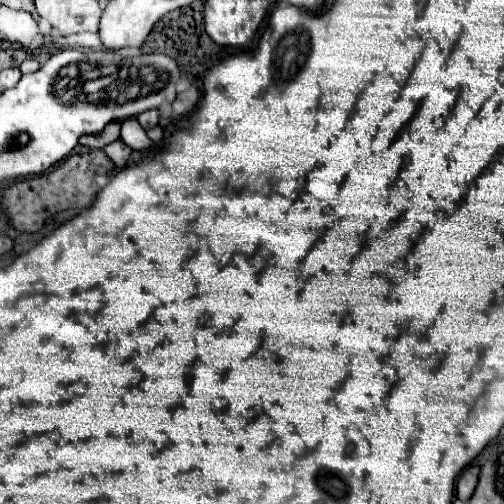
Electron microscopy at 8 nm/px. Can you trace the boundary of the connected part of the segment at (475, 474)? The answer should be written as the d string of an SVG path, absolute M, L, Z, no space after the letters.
M471 464L459 478L457 482L457 498L467 502L477 486L477 480L479 480L479 466L477 464Z

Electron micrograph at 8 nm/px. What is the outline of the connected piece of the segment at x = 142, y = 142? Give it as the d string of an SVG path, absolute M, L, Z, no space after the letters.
M129 118L123 122L121 128L121 140L131 146L133 150L149 150L153 148L151 138L145 134L145 130L141 128L141 124L137 122L137 118Z

